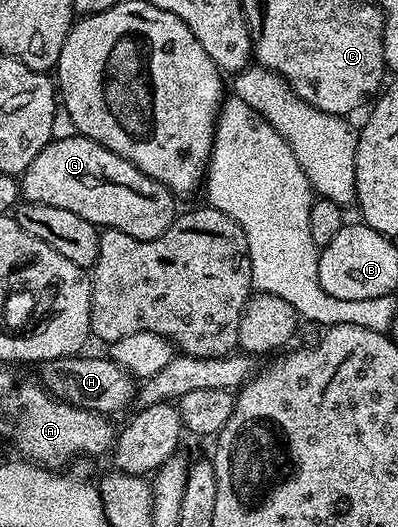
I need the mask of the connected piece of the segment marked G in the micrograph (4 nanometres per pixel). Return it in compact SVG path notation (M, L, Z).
M80 135L50 141L25 168L19 184L25 201L63 207L63 211L71 211L79 219L87 219L87 223L101 229L118 229L140 241L163 235L179 213L173 202L175 195L166 185L151 179L115 151Z

